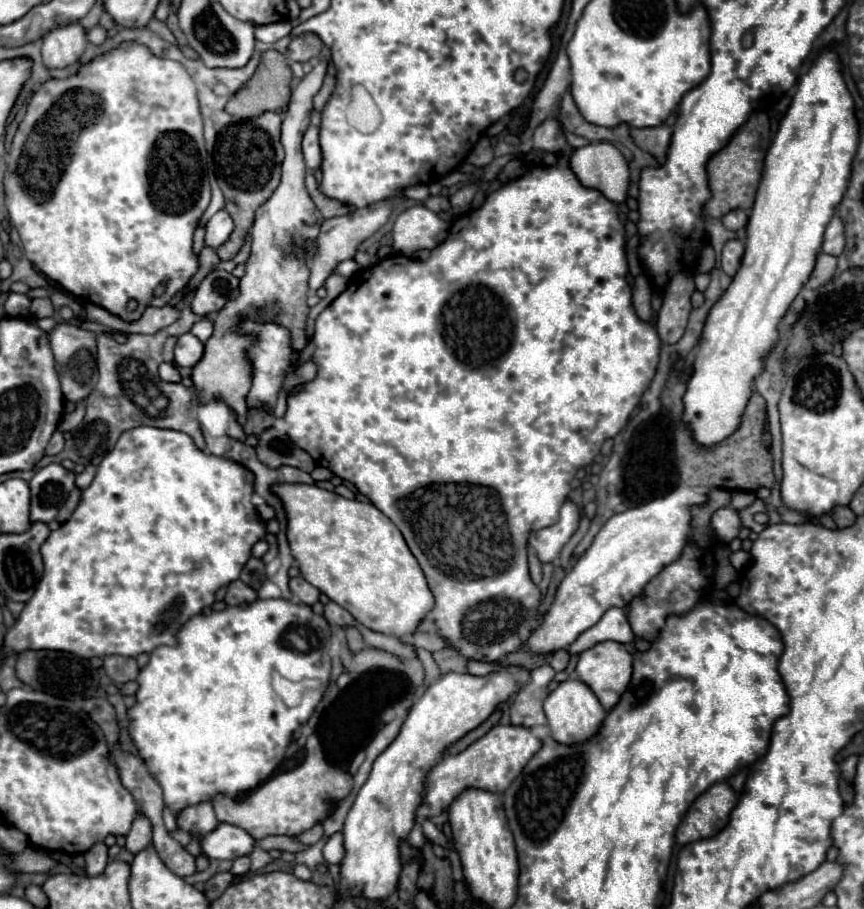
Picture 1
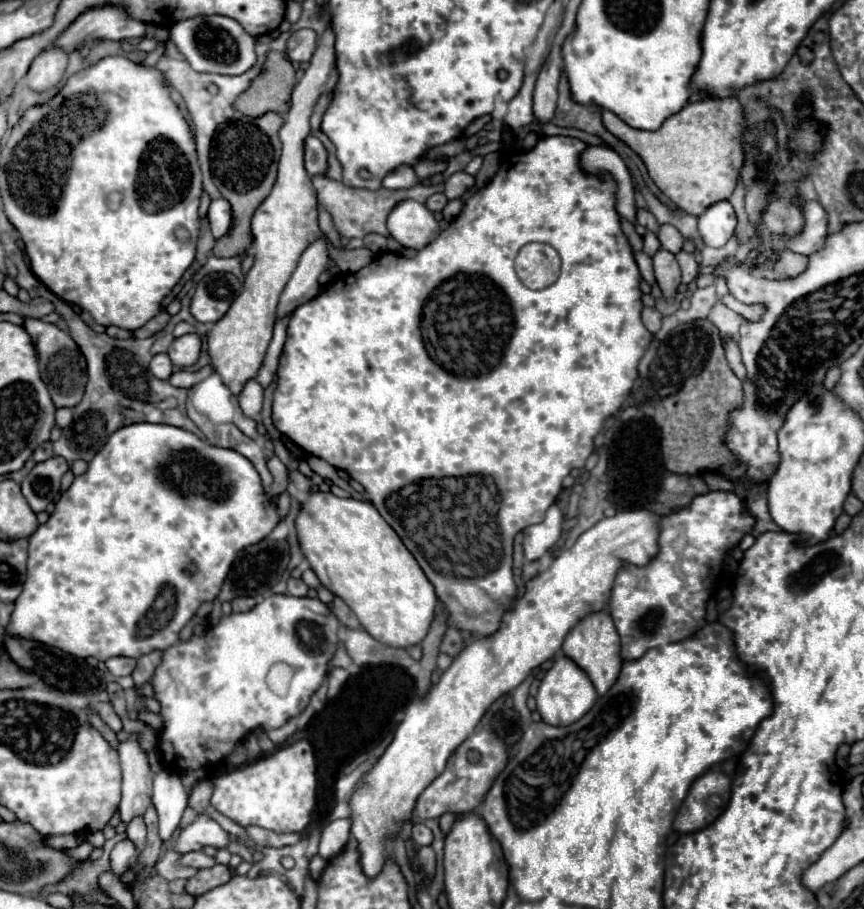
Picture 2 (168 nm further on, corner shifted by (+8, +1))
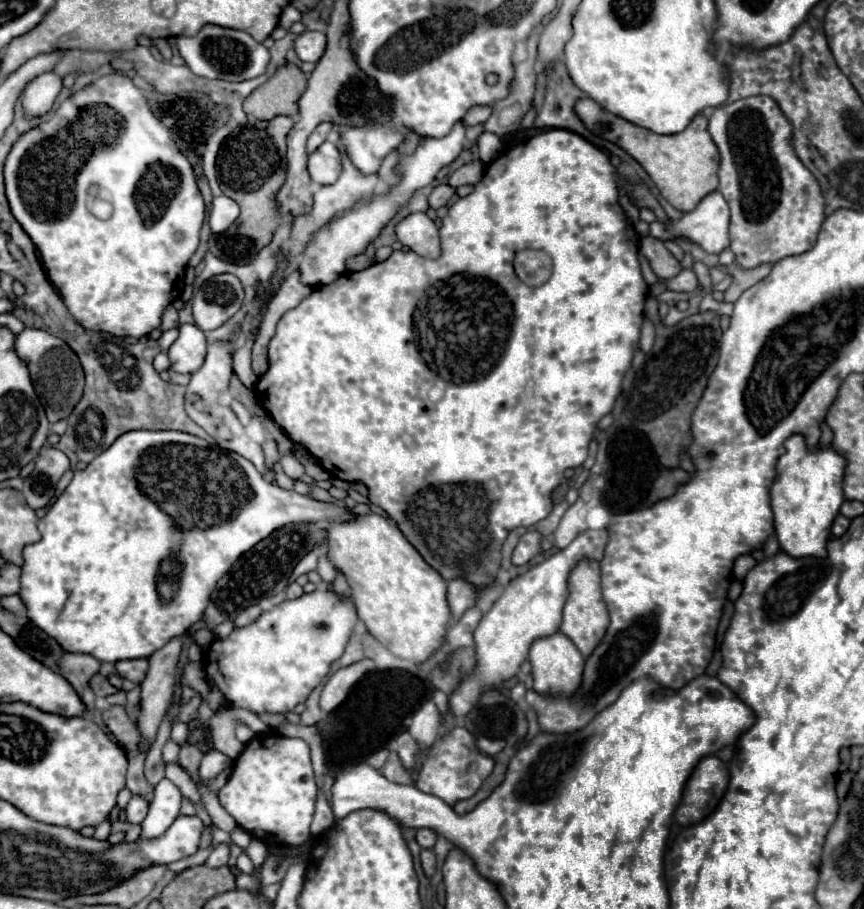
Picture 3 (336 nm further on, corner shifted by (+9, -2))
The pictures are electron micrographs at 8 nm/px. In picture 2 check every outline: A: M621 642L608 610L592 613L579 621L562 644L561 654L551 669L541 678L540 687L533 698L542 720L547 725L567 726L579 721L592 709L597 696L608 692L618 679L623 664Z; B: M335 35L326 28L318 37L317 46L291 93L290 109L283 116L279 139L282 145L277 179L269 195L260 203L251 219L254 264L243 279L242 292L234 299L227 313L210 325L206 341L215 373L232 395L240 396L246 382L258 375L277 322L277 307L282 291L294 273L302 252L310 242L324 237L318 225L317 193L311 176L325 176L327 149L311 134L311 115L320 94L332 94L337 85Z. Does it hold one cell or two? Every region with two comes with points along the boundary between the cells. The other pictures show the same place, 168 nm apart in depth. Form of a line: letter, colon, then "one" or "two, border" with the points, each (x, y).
A: two, border (561, 654), (567, 656), (585, 674), (597, 695)
B: two, border (311, 134), (303, 141), (302, 146), (304, 168), (310, 176)

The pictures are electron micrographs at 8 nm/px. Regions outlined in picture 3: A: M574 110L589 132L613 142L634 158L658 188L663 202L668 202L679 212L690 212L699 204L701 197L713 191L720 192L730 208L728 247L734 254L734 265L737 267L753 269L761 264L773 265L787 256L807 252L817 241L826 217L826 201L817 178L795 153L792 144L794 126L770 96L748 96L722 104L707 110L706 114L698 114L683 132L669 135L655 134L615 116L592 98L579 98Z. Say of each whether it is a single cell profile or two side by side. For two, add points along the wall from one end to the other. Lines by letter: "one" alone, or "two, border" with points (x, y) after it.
A: two, border (706, 113), (708, 133), (717, 149), (717, 190)

